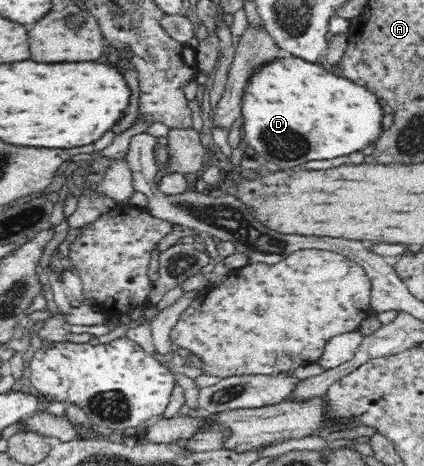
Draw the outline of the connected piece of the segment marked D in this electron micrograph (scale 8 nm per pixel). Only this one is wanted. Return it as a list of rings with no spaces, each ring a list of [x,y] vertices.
[[[297,57],[278,58],[260,66],[247,81],[242,98],[243,140],[279,168],[293,168],[315,158],[327,160],[351,154],[370,142],[375,143],[381,134],[385,134],[381,130],[381,120],[385,115],[381,109],[379,98],[351,79],[327,72],[317,63]]]

